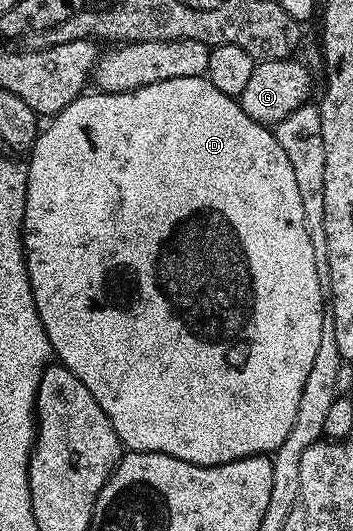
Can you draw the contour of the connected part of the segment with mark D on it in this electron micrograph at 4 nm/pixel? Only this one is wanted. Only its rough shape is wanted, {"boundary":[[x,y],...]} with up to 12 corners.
{"boundary":[[207,76],[26,157],[55,360],[125,450],[294,427],[326,296]]}

